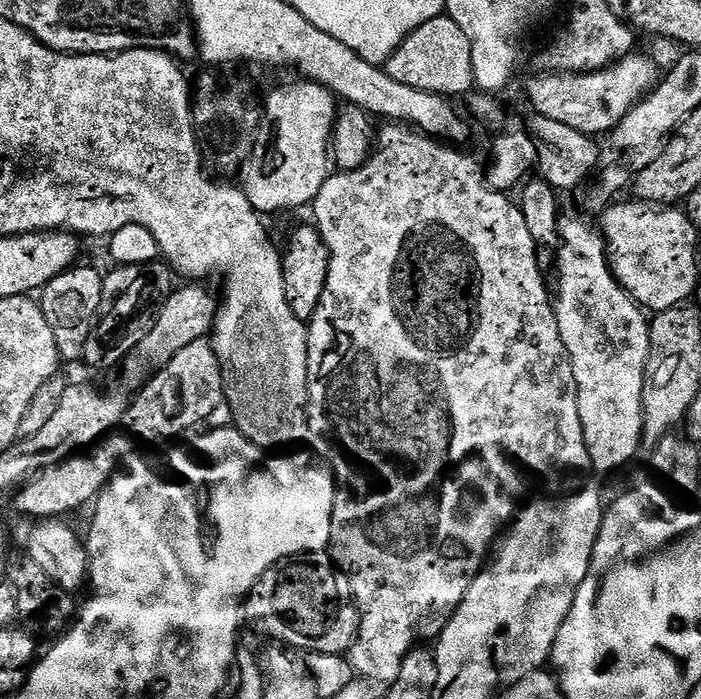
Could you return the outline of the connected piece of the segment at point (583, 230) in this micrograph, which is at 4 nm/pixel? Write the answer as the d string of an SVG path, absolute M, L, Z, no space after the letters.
M565 215L560 221L560 238L558 241L558 253L560 257L556 260L556 272L560 277L554 284L554 307L558 318L558 330L562 334L562 342L568 351L570 362L574 366L574 382L578 390L578 414L582 418L582 434L590 454L590 462L593 469L600 472L616 472L619 468L624 468L636 456L636 451L641 451L644 438L644 415L642 414L642 386L644 385L644 371L648 361L648 351L650 350L650 330L648 329L650 320L645 309L633 300L632 295L624 288L620 287L616 276L612 272L612 265L608 263L608 250L604 243L604 237L595 227L583 224L576 216Z

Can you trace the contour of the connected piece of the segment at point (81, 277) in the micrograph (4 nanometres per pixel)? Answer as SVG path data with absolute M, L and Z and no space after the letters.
M73 266L67 272L58 274L38 293L38 303L46 323L54 334L61 361L83 361L86 338L102 312L104 302L104 276L96 268Z

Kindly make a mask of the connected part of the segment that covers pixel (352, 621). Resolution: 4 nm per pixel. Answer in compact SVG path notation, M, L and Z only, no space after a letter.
M327 551L304 552L300 556L289 556L286 560L279 560L252 588L252 593L244 602L243 619L256 632L269 636L269 641L279 642L301 653L321 652L344 656L360 629L360 612L356 609L356 600L352 596L350 582L344 573L336 567L336 561Z

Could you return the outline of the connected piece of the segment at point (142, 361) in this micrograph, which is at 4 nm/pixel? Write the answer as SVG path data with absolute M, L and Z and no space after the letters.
M192 282L189 288L177 287L169 295L168 299L160 305L156 318L156 325L138 342L138 346L128 356L122 366L125 372L124 380L128 384L143 386L178 354L178 350L183 350L185 346L190 346L190 342L203 340L212 331L212 325L216 322L216 309L218 300L211 296L204 288L199 288L199 283Z

